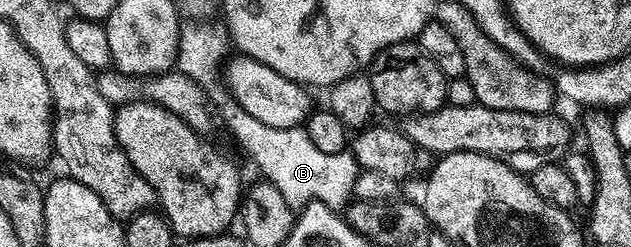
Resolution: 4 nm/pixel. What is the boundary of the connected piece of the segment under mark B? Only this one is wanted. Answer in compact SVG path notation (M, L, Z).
M220 83L210 85L209 100L216 109L221 108L228 130L235 136L238 144L247 150L259 168L259 174L281 191L285 202L292 210L301 210L313 200L321 201L336 210L350 203L353 182L359 173L355 156L350 151L326 154L311 143L302 127L283 128L265 125L242 110Z

